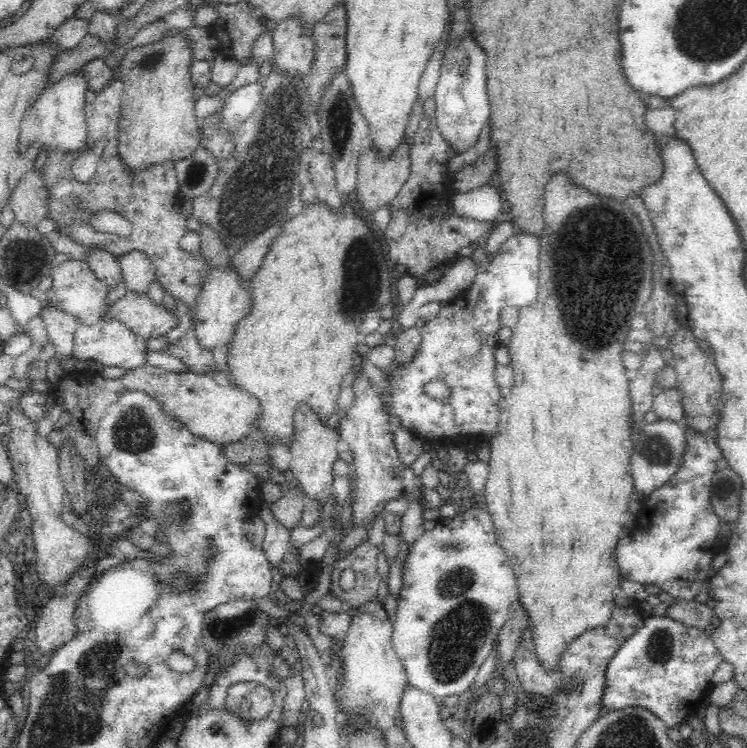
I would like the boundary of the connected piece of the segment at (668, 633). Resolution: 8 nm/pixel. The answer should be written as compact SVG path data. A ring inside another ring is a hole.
M646 616L634 634L610 658L602 688L602 710L609 713L626 707L650 710L668 728L697 712L697 701L708 688L722 655L710 636L698 627L687 627L670 617Z

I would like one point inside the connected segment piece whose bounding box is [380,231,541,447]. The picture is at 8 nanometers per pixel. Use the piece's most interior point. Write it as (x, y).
(457, 346)

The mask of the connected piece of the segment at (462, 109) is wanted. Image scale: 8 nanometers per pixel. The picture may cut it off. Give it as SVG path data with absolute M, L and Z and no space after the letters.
M466 34L466 40L458 46L450 47L445 52L445 57L441 62L440 80L438 80L438 86L436 86L436 92L433 95L437 106L434 120L444 140L454 149L454 154L465 153L471 145L474 145L482 132L483 126L489 122L491 104L486 85L485 60L486 57L480 45L474 39L469 38L469 34Z

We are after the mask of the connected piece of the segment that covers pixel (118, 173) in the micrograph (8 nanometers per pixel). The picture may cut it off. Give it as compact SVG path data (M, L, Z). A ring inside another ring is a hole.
M116 79L107 85L102 91L96 94L94 102L86 105L85 119L88 125L87 146L93 147L95 142L104 141L102 154L98 158L96 170L92 174L92 178L88 182L80 182L72 172L72 163L76 160L78 154L64 153L62 151L52 151L48 154L42 171L42 181L44 187L48 191L48 204L46 218L52 219L56 223L55 231L70 237L76 243L88 248L98 247L106 249L115 256L126 254L130 250L141 250L152 261L155 268L155 280L158 282L165 292L168 292L176 302L182 302L190 311L190 327L185 332L185 335L174 341L173 344L162 348L164 353L172 355L178 360L186 364L186 372L193 372L200 376L212 376L216 369L216 361L212 357L210 349L200 346L195 331L195 306L197 305L198 295L201 293L203 282L209 273L208 263L200 252L187 253L180 247L180 239L188 232L192 224L190 224L183 216L181 207L184 199L178 192L178 181L174 172L174 163L158 163L147 171L140 171L137 175L131 175L130 171L126 172L122 165L121 158L118 157L118 118L120 118L120 106L122 106L123 86ZM100 211L116 212L126 218L132 224L132 232L128 236L118 236L108 232L96 231L90 225L90 217Z

